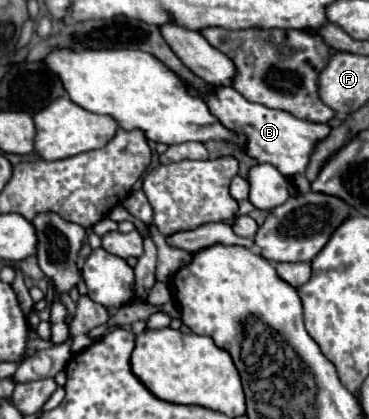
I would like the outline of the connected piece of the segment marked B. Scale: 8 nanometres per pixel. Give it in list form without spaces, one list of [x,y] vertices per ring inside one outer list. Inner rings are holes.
[[[185,82],[185,88],[189,94],[199,96],[209,106],[211,114],[231,132],[245,136],[245,154],[255,158],[257,162],[273,164],[283,176],[295,176],[303,174],[309,162],[311,148],[317,140],[325,138],[329,134],[327,124],[313,124],[307,120],[299,120],[283,110],[273,110],[263,104],[253,104],[245,100],[239,92],[235,92],[231,86],[213,86],[213,90],[199,90],[193,84]]]

